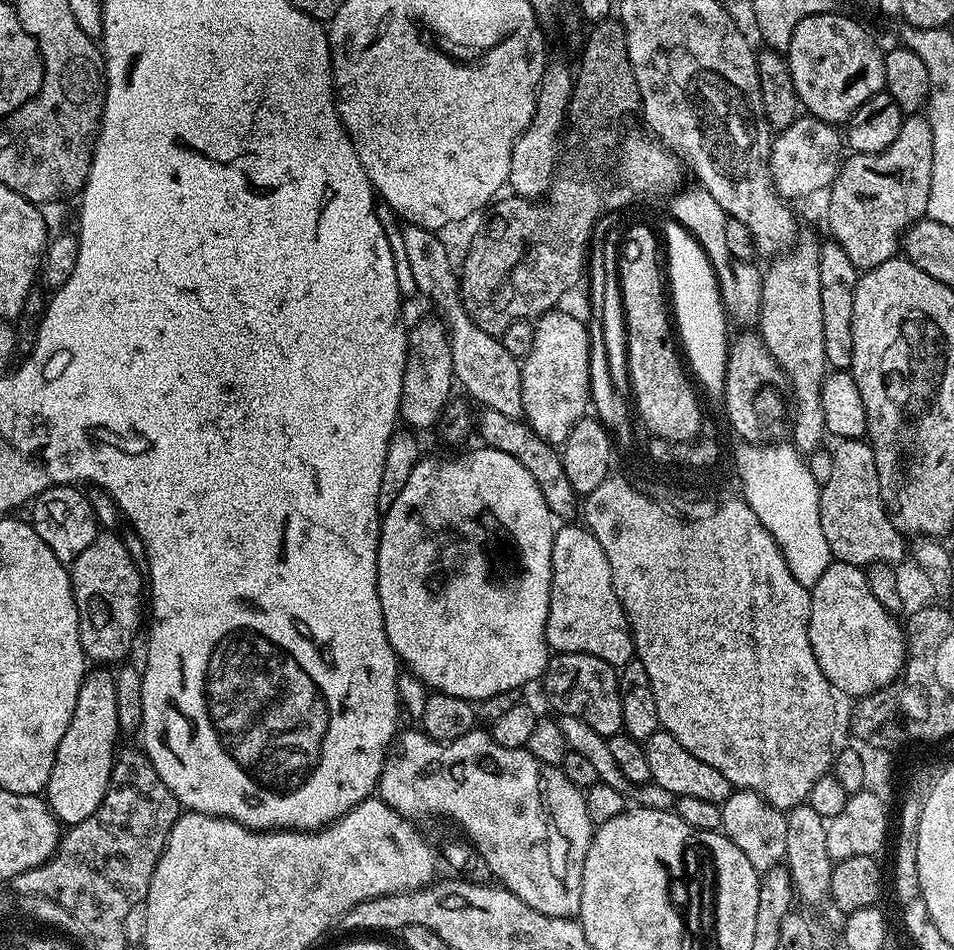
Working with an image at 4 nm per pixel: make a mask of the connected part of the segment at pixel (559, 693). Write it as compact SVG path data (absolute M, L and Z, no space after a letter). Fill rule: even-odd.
M557 652L549 655L548 665L544 668L542 685L548 695L548 704L560 716L578 718L590 726L599 736L621 735L622 702L620 701L620 678L617 669L594 658L594 654L581 652Z

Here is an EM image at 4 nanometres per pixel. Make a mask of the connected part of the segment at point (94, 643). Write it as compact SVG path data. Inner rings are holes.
M102 530L94 542L71 561L69 576L80 618L80 641L85 657L96 664L119 663L130 650L142 620L144 576L127 546L112 530Z

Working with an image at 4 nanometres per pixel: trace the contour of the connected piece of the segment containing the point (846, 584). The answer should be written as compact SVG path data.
M833 562L810 591L810 646L814 650L814 658L818 658L818 666L822 666L822 674L826 674L833 689L837 693L849 692L855 698L863 698L893 683L906 663L906 632L901 625L900 628L896 625L897 617L887 612L878 598L874 598L865 569Z

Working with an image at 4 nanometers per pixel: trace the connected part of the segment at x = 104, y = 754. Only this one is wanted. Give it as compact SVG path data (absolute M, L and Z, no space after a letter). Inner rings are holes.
M96 666L92 669L82 682L82 690L78 694L78 702L70 718L70 726L66 726L62 742L58 742L46 789L46 803L64 826L80 824L90 818L94 810L98 810L108 789L112 762L118 751L116 736L121 735L118 707L115 705L116 677L111 671L107 672L107 667Z

